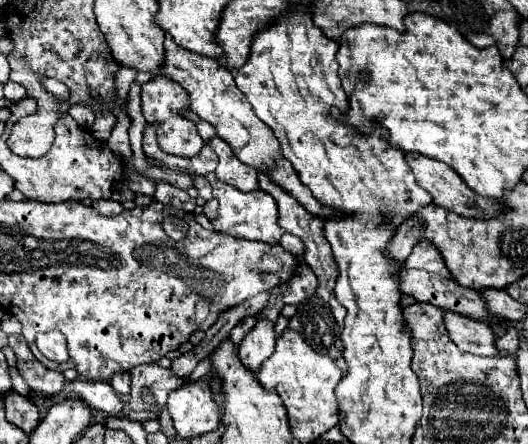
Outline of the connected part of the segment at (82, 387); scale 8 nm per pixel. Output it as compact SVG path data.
M75 380L75 382L65 382L67 392L75 392L81 398L85 398L91 408L103 410L109 416L117 416L123 410L121 398L115 394L109 382L91 382L91 380Z

